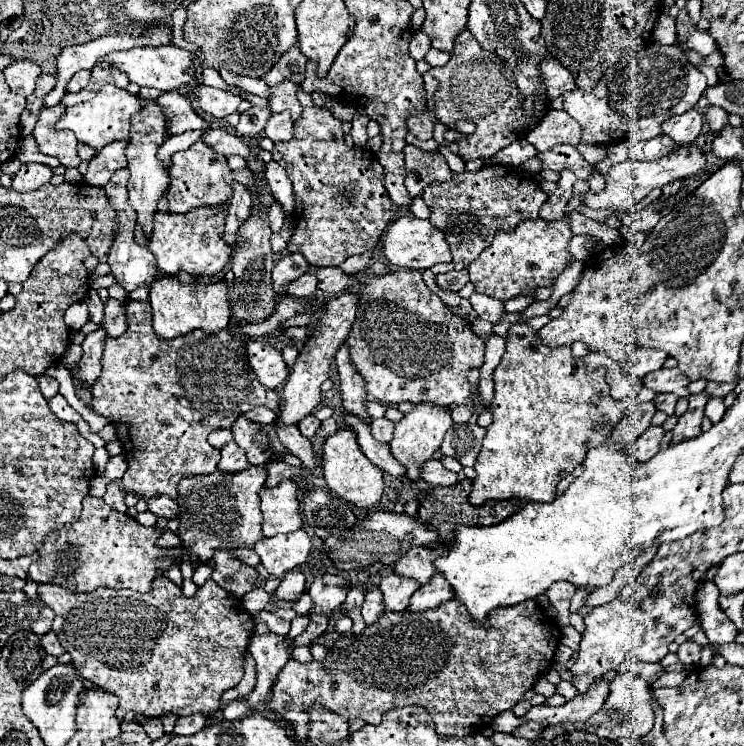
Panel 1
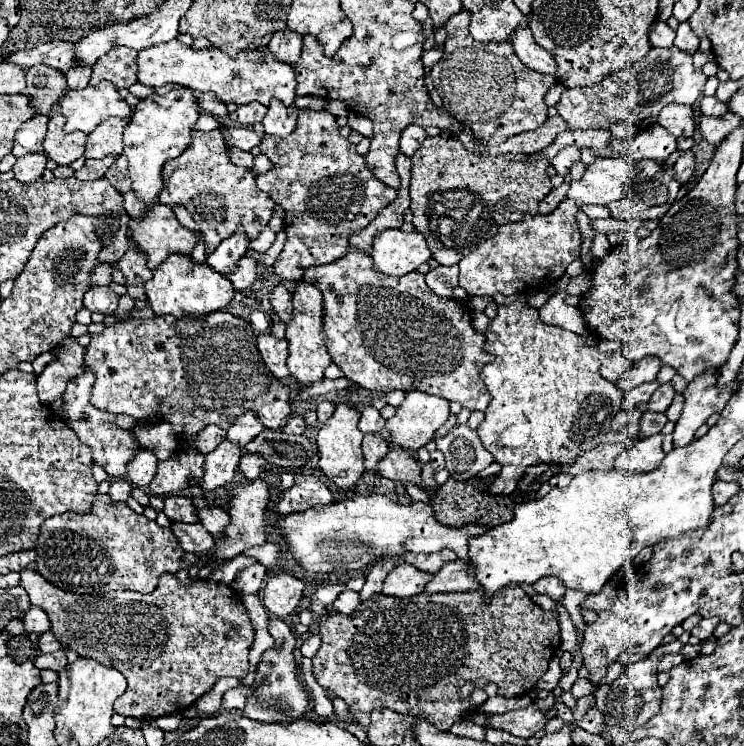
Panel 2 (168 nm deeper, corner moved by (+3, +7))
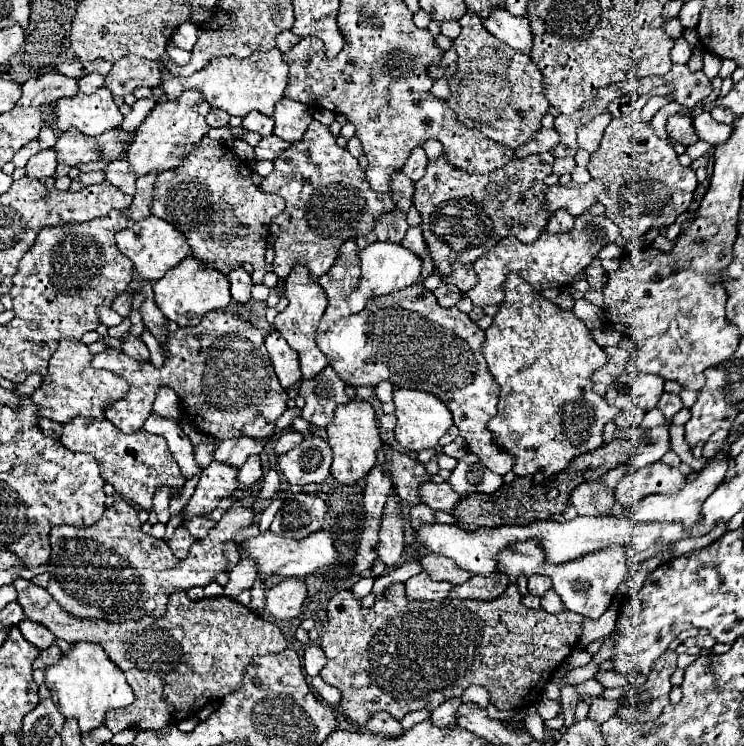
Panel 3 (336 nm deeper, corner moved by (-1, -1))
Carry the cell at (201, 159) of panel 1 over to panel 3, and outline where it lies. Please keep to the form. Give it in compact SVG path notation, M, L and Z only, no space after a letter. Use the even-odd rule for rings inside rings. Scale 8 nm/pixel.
M208 136L194 146L182 166L158 174L150 208L154 216L170 222L188 238L190 250L198 260L214 264L222 274L250 262L254 266L254 284L262 284L264 274L268 272L264 262L268 228L282 210L284 200L276 194L262 192L252 182L250 166L234 156L228 146Z

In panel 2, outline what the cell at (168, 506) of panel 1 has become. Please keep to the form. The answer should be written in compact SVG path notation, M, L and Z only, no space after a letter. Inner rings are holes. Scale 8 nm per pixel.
M166 496L162 512L172 522L198 522L192 498L186 498L186 496Z

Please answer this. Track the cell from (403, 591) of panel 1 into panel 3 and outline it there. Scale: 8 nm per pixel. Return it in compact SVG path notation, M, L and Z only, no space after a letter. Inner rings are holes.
M426 572L410 578L404 586L406 586L406 596L410 600L440 600L440 598L446 598L454 588L454 584L450 582L432 580L430 574Z

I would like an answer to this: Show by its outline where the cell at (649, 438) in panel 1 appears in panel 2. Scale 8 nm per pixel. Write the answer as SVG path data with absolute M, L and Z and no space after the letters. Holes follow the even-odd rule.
M654 434L654 436L638 440L634 444L634 448L628 448L622 454L618 454L614 466L624 472L630 472L630 474L654 470L660 464L660 460L664 458L662 438L664 438L664 434Z

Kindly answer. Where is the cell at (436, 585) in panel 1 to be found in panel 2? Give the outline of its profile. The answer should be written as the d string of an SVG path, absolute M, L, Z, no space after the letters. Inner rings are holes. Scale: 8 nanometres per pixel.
M464 560L446 562L446 566L442 566L442 570L426 584L428 592L472 592L478 588L474 570L466 566Z

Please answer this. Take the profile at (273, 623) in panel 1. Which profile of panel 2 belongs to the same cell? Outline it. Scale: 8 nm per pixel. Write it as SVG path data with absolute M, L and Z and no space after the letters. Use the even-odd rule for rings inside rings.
M268 620L268 632L274 636L276 644L280 644L280 650L266 650L262 654L262 660L258 664L256 674L256 690L248 698L248 704L244 708L244 716L258 720L258 722L294 722L304 716L308 708L308 692L302 688L302 684L296 678L296 660L294 660L294 636L290 626L284 620Z

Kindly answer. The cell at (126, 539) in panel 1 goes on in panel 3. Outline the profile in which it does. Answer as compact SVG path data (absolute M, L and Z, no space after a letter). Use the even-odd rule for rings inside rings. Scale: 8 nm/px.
M116 500L112 506L106 508L106 514L102 518L82 530L74 526L54 526L50 532L50 546L52 546L52 556L50 556L50 586L46 588L54 600L72 616L76 618L86 618L86 620L106 620L106 622L122 622L122 620L134 620L142 618L142 614L150 614L160 618L166 614L168 598L172 590L190 590L194 586L206 586L212 582L212 578L218 572L226 570L226 558L224 558L224 544L232 542L232 536L240 530L250 526L254 520L254 510L244 508L238 500L234 506L222 516L222 520L210 530L210 534L204 540L198 540L190 546L188 556L184 560L178 560L172 556L164 540L154 540L150 534L142 532L142 524L138 520L136 510L132 504L126 500Z

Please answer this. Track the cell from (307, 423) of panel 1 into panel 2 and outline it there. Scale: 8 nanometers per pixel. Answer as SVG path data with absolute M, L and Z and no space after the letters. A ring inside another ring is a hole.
M292 416L292 418L284 424L282 430L284 430L286 434L304 434L304 430L306 430L306 422L304 422L302 416Z

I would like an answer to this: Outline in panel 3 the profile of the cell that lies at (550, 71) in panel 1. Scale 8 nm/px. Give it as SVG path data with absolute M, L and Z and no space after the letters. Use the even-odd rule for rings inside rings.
M494 8L488 14L484 26L498 40L506 42L508 46L512 46L524 54L530 54L532 32L530 32L530 24L528 24L526 16L518 18L518 16L512 16L510 12L506 12L504 8Z

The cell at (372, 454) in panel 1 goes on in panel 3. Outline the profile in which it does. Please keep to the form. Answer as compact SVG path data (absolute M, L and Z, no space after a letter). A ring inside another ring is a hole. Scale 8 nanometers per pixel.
M424 482L420 486L420 498L432 510L440 510L440 512L452 514L454 506L460 502L462 496L460 494L454 494L454 488L448 482L442 482L442 484Z

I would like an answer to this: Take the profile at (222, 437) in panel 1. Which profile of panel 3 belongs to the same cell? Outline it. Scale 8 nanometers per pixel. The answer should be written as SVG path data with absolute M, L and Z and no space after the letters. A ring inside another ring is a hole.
M200 444L196 446L194 450L194 456L196 456L196 462L198 466L208 466L212 462L212 452L214 452L214 444Z

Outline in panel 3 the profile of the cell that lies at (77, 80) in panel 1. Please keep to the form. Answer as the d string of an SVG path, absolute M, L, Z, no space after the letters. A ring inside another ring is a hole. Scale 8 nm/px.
M92 72L92 74L86 74L78 80L78 86L80 86L80 92L84 94L92 94L96 92L100 86L104 86L104 76L98 74L98 72Z

